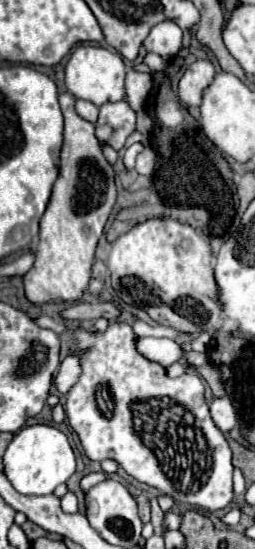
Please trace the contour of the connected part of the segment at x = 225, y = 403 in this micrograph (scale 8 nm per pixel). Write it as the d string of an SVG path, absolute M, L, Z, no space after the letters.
M225 395L221 399L215 399L211 403L211 417L215 421L215 425L223 431L223 433L229 433L235 425L237 425L237 417L235 417L235 409L233 409L233 403L231 399Z

